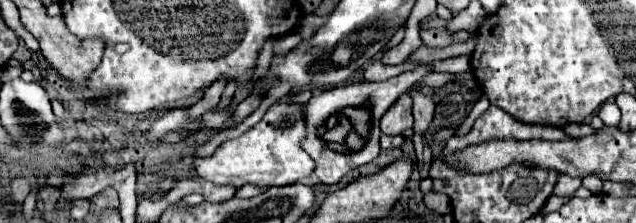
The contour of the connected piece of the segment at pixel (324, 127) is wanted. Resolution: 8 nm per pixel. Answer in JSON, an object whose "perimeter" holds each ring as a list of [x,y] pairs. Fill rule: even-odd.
{"perimeter":[[[425,67],[415,71],[401,73],[399,77],[391,77],[389,81],[381,83],[355,83],[347,87],[337,87],[331,91],[323,91],[317,97],[311,97],[305,103],[305,127],[307,135],[301,141],[301,147],[311,155],[315,161],[315,175],[321,183],[333,185],[351,169],[371,163],[381,147],[379,147],[379,119],[381,115],[395,103],[395,99],[405,93],[413,83],[423,79],[431,73]],[[339,135],[341,139],[339,139]]]}

